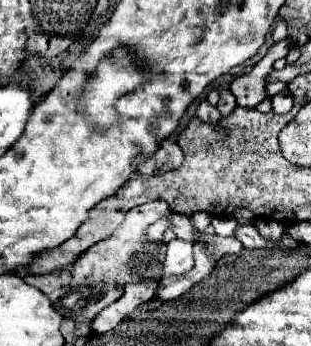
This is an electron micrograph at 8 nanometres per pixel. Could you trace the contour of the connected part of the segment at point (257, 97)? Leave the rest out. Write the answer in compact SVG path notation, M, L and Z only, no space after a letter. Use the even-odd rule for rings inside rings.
M284 39L284 41L276 43L276 45L272 45L268 49L268 53L264 55L264 59L258 61L256 67L248 75L242 75L242 77L234 79L234 83L230 85L230 91L236 97L238 107L250 107L252 109L252 107L256 107L260 101L264 101L268 97L266 77L272 71L272 63L276 59L280 59L280 57L286 57L286 53L288 53L286 47L290 47L290 45L292 45L290 39Z

